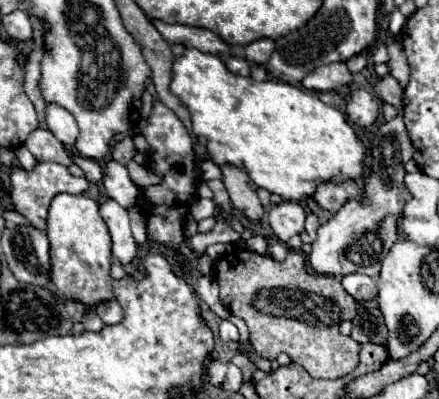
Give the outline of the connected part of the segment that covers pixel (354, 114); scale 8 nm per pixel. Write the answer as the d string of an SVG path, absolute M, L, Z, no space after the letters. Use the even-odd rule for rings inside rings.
M366 90L354 92L350 102L348 102L348 108L346 108L348 118L358 126L374 124L376 118L378 118L378 112L380 112L380 108L378 108L376 98Z

